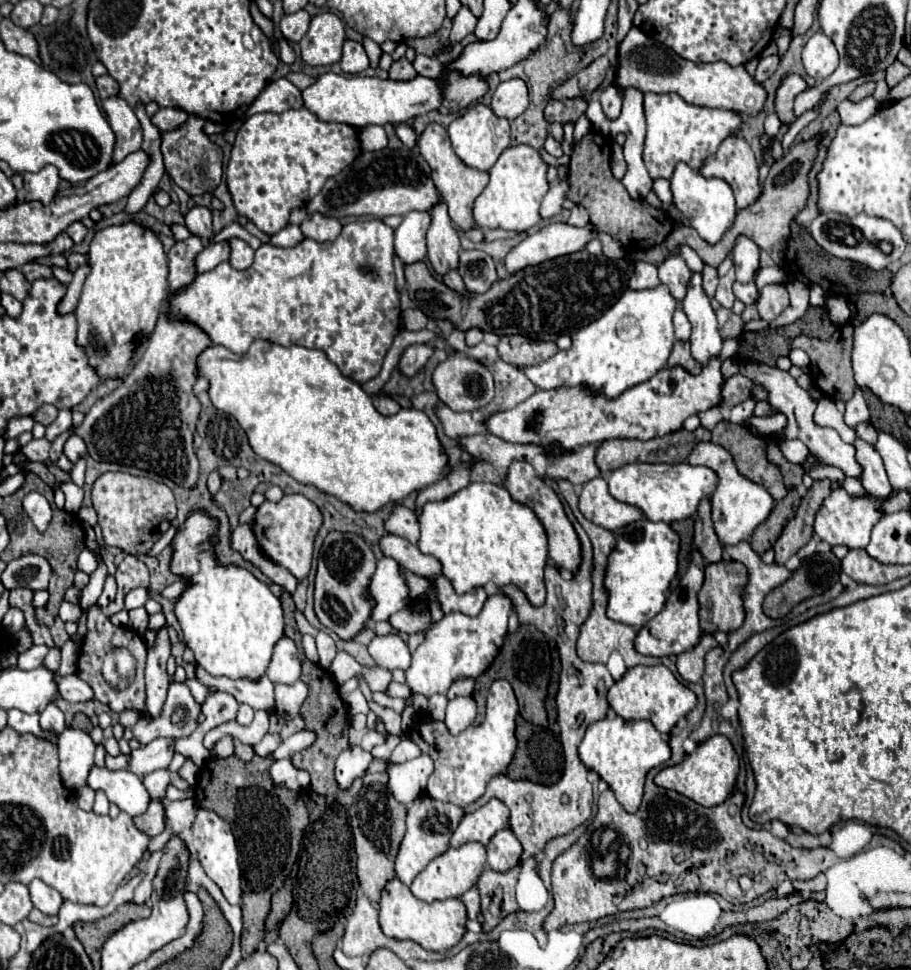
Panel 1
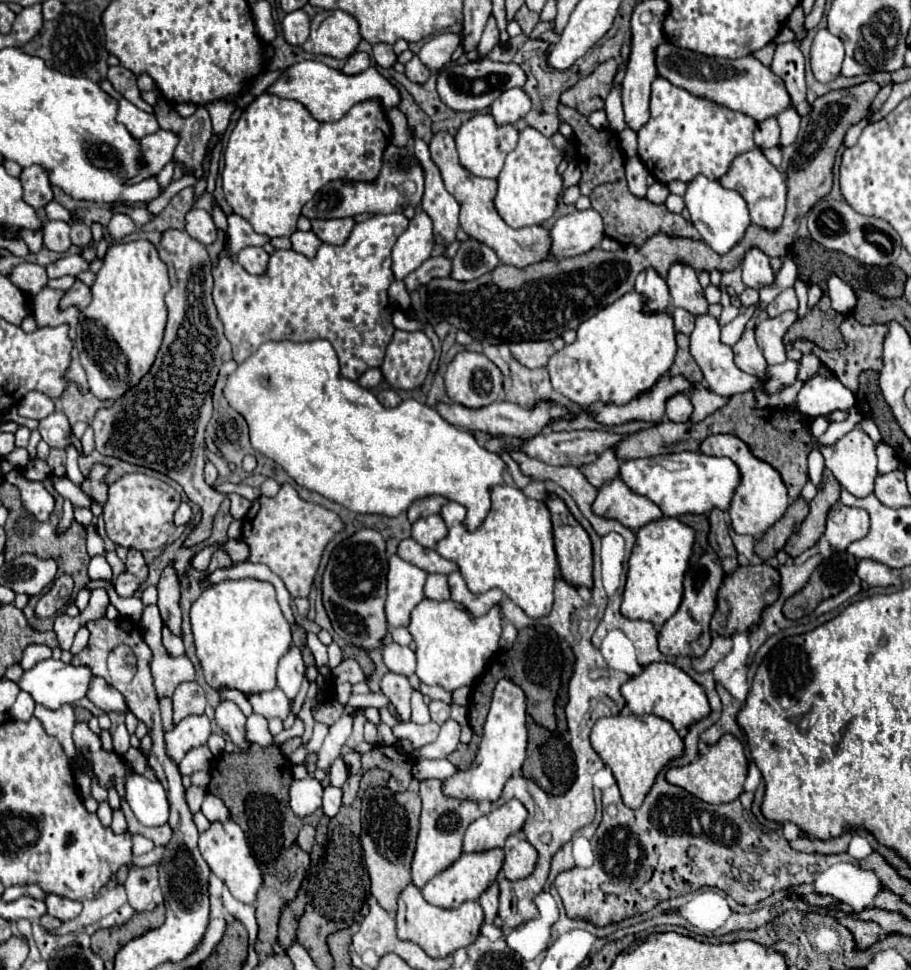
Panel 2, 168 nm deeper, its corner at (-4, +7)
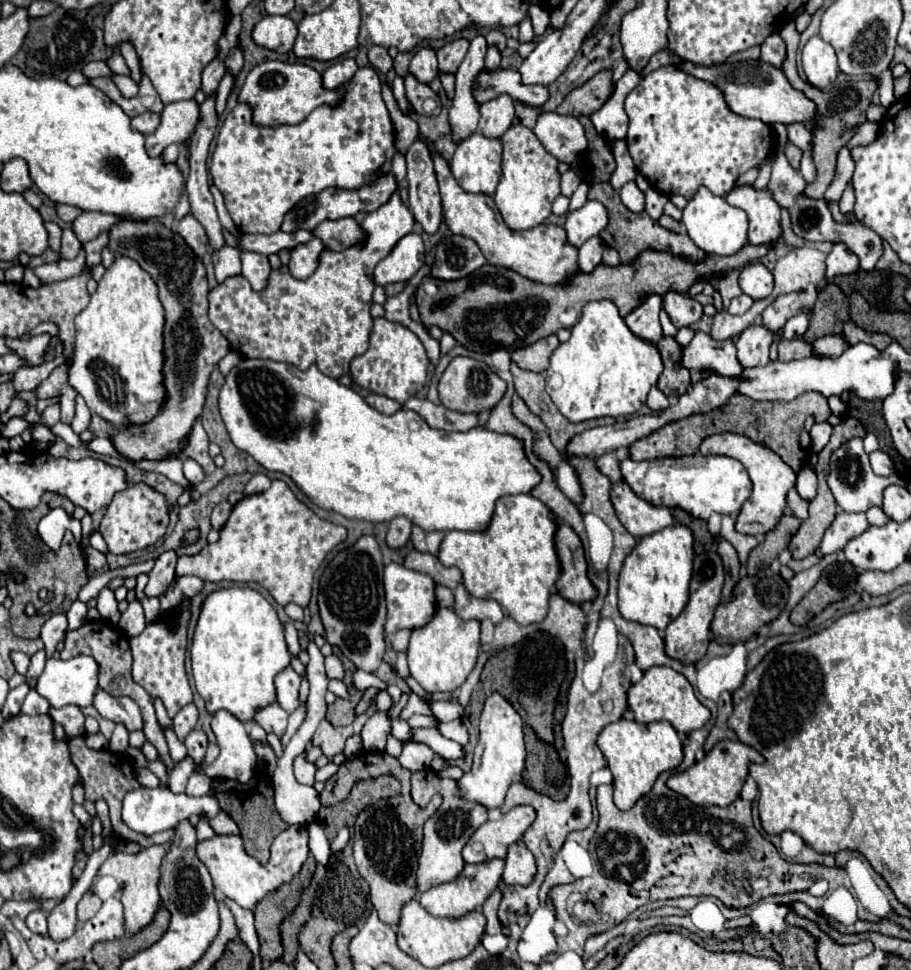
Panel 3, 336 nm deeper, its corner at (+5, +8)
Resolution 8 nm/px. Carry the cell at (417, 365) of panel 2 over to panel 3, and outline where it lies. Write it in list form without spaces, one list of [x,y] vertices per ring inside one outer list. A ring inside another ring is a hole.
[[[381,317],[381,319],[375,319],[375,325],[371,329],[369,349],[351,361],[351,377],[357,385],[373,393],[385,395],[389,399],[395,399],[403,405],[409,397],[413,397],[425,385],[427,365],[429,365],[429,359],[419,337],[411,333],[407,327],[403,327],[401,323],[391,323]]]

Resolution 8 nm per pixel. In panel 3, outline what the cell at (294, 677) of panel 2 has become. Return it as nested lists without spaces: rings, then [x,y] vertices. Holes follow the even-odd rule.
[[[287,665],[281,673],[277,673],[275,677],[275,689],[277,689],[277,703],[287,711],[295,711],[299,707],[299,685],[301,685],[301,677],[293,671],[291,665]]]

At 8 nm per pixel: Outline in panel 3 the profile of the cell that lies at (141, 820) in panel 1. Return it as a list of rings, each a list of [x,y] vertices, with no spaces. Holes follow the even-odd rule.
[[[67,737],[67,747],[69,747],[69,755],[73,765],[79,769],[79,775],[83,779],[85,785],[85,799],[89,801],[97,801],[97,799],[105,799],[109,805],[109,817],[111,817],[111,825],[113,831],[119,839],[131,839],[135,843],[139,843],[141,847],[151,847],[151,845],[159,845],[159,843],[167,843],[173,839],[173,831],[161,831],[155,835],[143,835],[143,833],[135,833],[131,831],[123,819],[121,819],[121,801],[123,801],[123,793],[119,795],[119,791],[131,791],[133,787],[139,787],[135,775],[133,775],[133,763],[131,759],[125,757],[125,761],[121,761],[115,753],[111,751],[95,751],[89,749],[85,745],[83,737]]]

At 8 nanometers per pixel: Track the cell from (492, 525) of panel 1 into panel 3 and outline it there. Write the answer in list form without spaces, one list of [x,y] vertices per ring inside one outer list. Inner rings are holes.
[[[519,493],[519,495],[505,495],[497,499],[495,513],[491,517],[491,523],[477,533],[461,533],[461,531],[449,531],[445,533],[445,539],[441,541],[439,549],[439,561],[447,567],[457,567],[463,573],[463,585],[473,597],[489,597],[495,599],[517,623],[531,625],[537,621],[543,621],[547,615],[547,601],[553,593],[555,581],[559,577],[559,559],[555,553],[555,519],[549,517],[549,509],[535,499],[533,495]]]

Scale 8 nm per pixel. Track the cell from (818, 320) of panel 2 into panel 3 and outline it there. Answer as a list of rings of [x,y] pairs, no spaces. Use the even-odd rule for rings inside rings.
[[[829,283],[817,295],[817,301],[811,309],[809,327],[803,339],[807,343],[813,343],[815,339],[825,337],[825,335],[841,335],[841,327],[847,319],[849,319],[847,297],[837,285]]]

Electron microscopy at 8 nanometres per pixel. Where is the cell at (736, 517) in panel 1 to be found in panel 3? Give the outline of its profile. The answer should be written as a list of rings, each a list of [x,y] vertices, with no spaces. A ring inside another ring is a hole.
[[[719,433],[719,435],[711,435],[707,437],[703,443],[701,443],[701,449],[699,449],[703,455],[727,455],[727,457],[733,457],[737,461],[741,461],[753,481],[753,493],[751,497],[743,503],[737,519],[735,519],[735,529],[739,533],[745,533],[745,535],[765,535],[767,531],[771,531],[783,511],[785,511],[785,495],[787,491],[795,485],[795,473],[789,465],[785,465],[779,455],[775,455],[769,447],[765,445],[759,445],[743,435],[735,435],[735,433]]]

